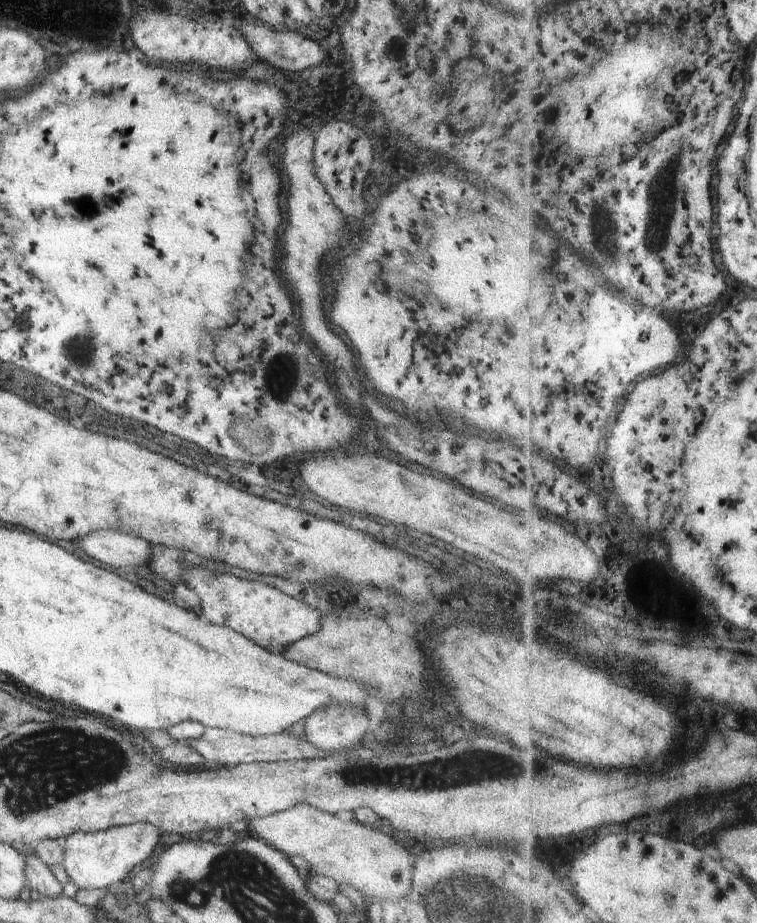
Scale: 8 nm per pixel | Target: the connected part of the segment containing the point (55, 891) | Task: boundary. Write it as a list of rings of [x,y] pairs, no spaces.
[[[33,854],[22,855],[25,858],[25,875],[29,886],[40,892],[42,897],[57,897],[62,895],[63,883],[58,881],[50,871],[50,867]]]

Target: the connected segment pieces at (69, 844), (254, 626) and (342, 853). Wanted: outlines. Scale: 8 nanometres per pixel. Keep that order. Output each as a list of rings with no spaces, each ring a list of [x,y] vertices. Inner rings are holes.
[[[134,823],[131,825],[120,825],[106,830],[94,831],[93,833],[81,833],[76,831],[74,834],[67,836],[61,842],[63,850],[62,868],[66,871],[69,878],[68,882],[73,882],[80,890],[108,889],[114,885],[124,882],[130,874],[132,868],[138,864],[146,862],[146,857],[152,853],[162,832],[158,827],[150,823]]]
[[[189,567],[185,581],[185,586],[202,600],[203,616],[208,618],[208,622],[244,634],[254,644],[274,654],[304,637],[315,635],[321,629],[321,617],[314,607],[306,606],[305,602],[290,598],[267,584],[247,581],[228,573],[218,574],[202,567]]]
[[[306,803],[260,819],[245,821],[257,838],[289,858],[301,856],[310,865],[311,873],[326,876],[337,885],[353,886],[363,894],[367,902],[396,902],[410,894],[414,856],[376,826],[363,825],[356,820],[342,821]]]

